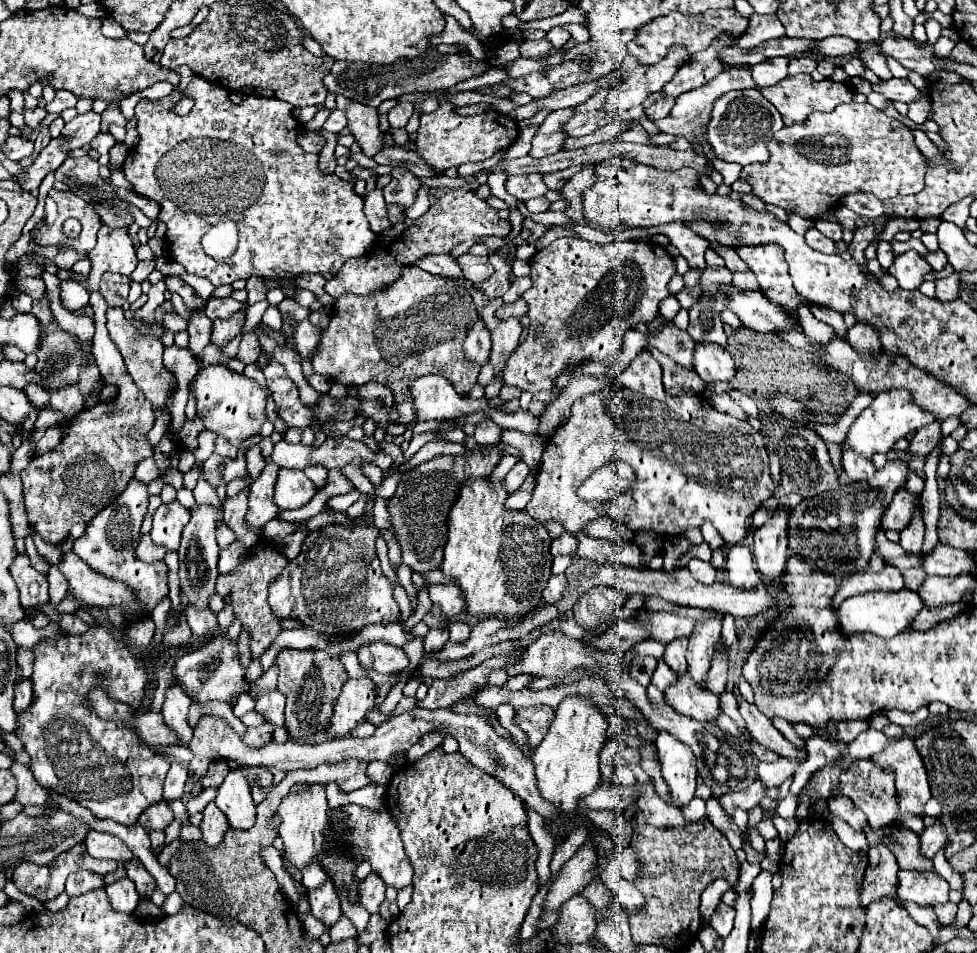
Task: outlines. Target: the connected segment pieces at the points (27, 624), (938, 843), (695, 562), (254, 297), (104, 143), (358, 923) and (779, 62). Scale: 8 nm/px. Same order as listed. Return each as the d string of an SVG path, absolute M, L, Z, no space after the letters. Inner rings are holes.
M21 619L21 621L17 621L17 623L13 625L11 637L13 637L13 641L15 641L19 647L29 647L29 649L33 649L39 641L49 639L49 637L59 639L59 637L65 637L65 633L63 633L55 623L49 623L49 625L43 627L43 629L35 629L35 627L31 625L31 621Z
M935 823L927 827L923 833L919 833L919 853L927 859L933 859L933 855L947 845L945 839L945 827L941 823Z
M691 559L689 561L689 565L687 565L687 569L691 571L691 575L697 579L697 581L701 581L703 585L711 585L711 583L715 583L715 567L711 565L711 563L705 563L705 561L701 561L701 559Z
M257 277L249 279L247 281L247 293L249 293L249 299L247 299L249 305L253 305L257 301L263 301L265 295L267 295L267 287L265 287L263 279L257 279Z
M99 133L93 141L91 141L91 147L97 149L101 153L99 157L99 163L101 165L109 165L109 149L115 145L115 137L111 133Z
M343 889L343 891L339 893L342 913L352 921L352 923L357 928L358 934L362 933L367 927L367 923L370 919L370 914L359 903L350 903L348 901L348 897L349 893L347 893L347 889Z
M775 57L753 65L751 71L757 87L765 87L765 85L769 87L779 83L783 77L787 77L787 63L789 63L787 57Z

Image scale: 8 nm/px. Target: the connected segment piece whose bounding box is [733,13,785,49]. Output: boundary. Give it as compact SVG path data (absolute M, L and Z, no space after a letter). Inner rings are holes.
M753 13L747 35L743 35L743 39L737 39L733 45L739 49L747 49L747 47L755 47L759 43L765 43L769 39L777 39L783 35L785 35L783 25L779 23L775 13L769 13L769 15Z

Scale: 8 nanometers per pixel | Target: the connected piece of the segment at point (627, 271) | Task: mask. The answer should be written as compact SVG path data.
M563 237L537 251L529 265L533 287L521 299L527 301L531 327L525 341L509 357L503 373L507 385L529 393L553 389L559 373L567 367L591 361L611 365L621 351L625 331L657 317L661 299L669 297L667 283L675 275L675 263L663 247L639 241L599 245Z

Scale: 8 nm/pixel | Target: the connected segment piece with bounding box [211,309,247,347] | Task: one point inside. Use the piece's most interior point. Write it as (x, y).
(224, 331)

